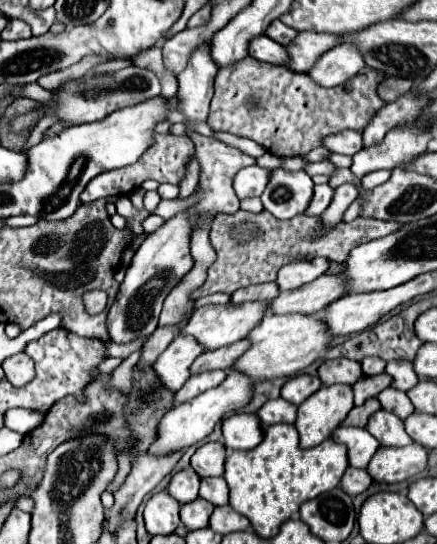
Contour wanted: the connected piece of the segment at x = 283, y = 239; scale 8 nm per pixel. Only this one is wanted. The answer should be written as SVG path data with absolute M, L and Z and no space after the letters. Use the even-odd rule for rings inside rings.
M237 211L235 215L217 215L211 227L211 245L217 251L217 259L215 263L207 269L207 279L201 287L197 287L191 293L191 299L199 299L203 295L211 295L211 293L233 293L241 287L249 287L253 283L265 283L265 281L275 281L277 269L293 259L307 259L307 257L325 257L329 261L335 263L343 263L343 259L347 259L349 251L357 245L363 245L365 241L389 235L391 231L399 229L399 223L391 223L391 221L377 221L377 219L369 219L369 217L357 217L351 223L337 223L333 225L327 233L323 229L319 217L309 217L309 215L297 215L295 219L289 221L279 221L275 219L269 211L261 211L261 213L249 213L249 211ZM243 221L255 221L259 223L261 235L259 239L251 241L249 245L245 243L237 243L231 239L229 231L233 225L243 223Z

